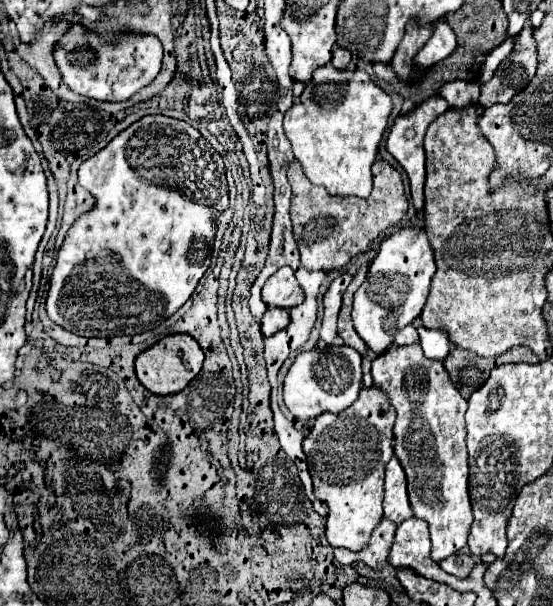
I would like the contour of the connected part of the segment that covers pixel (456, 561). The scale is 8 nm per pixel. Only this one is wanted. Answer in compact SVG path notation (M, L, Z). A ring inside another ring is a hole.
M460 552L460 554L448 556L446 560L442 560L440 566L442 566L444 572L448 572L448 574L452 574L456 578L466 578L472 572L472 568L476 566L476 562L474 562L474 558L470 554Z

